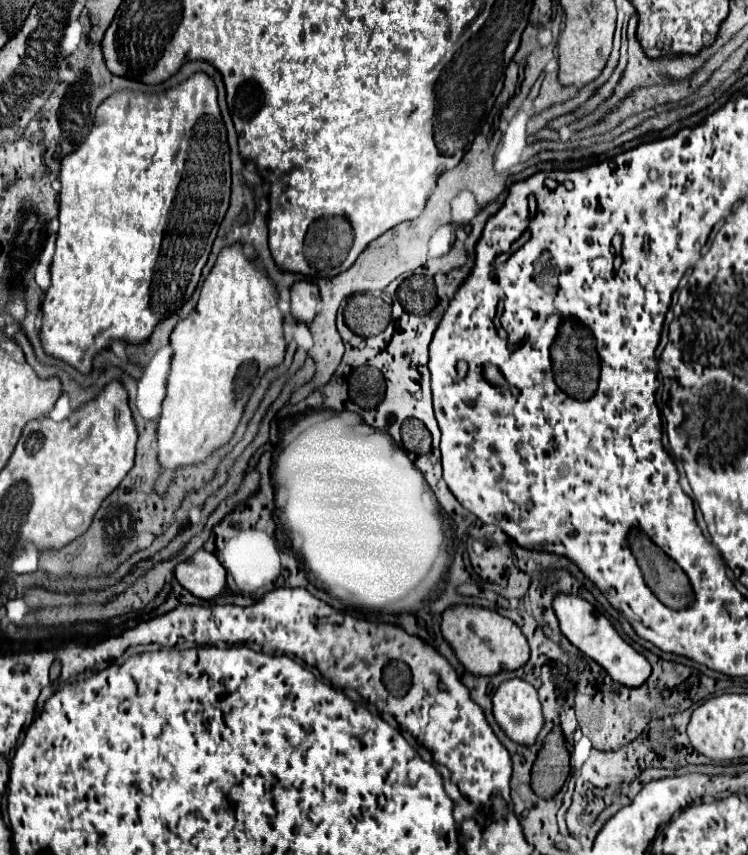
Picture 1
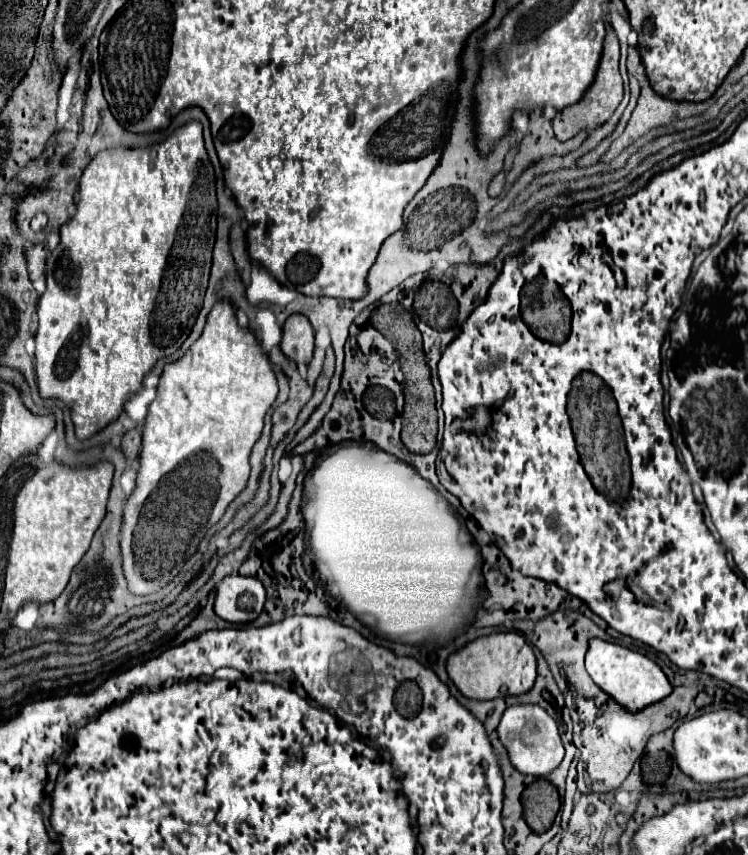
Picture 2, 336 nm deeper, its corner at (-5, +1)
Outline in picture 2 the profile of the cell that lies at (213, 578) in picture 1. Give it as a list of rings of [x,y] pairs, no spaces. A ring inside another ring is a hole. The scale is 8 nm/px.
[[[231,574],[215,588],[215,612],[227,622],[251,622],[265,604],[265,588],[257,578]]]

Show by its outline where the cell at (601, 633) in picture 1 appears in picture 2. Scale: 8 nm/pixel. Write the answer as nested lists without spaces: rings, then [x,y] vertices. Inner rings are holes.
[[[593,638],[589,642],[587,654],[585,654],[585,668],[587,668],[589,676],[593,678],[593,682],[603,692],[607,692],[611,698],[615,698],[621,706],[625,706],[627,710],[641,710],[649,704],[655,704],[655,702],[663,700],[665,696],[669,696],[673,690],[667,676],[653,660],[649,660],[647,656],[643,656],[639,652],[623,648],[619,644],[605,642],[601,638]]]

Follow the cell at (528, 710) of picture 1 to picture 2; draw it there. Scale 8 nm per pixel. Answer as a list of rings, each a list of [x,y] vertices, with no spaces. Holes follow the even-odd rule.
[[[533,704],[509,706],[509,710],[505,710],[505,714],[501,716],[497,734],[499,734],[499,740],[505,744],[513,766],[521,774],[531,774],[531,776],[543,778],[551,770],[555,770],[563,760],[565,750],[563,750],[563,744],[559,738],[557,722],[545,710],[541,710],[541,706],[533,706]]]

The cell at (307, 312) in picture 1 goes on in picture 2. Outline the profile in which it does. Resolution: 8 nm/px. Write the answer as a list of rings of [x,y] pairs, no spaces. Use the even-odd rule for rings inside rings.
[[[291,314],[283,324],[281,350],[293,362],[309,362],[313,356],[315,330],[303,314]]]

